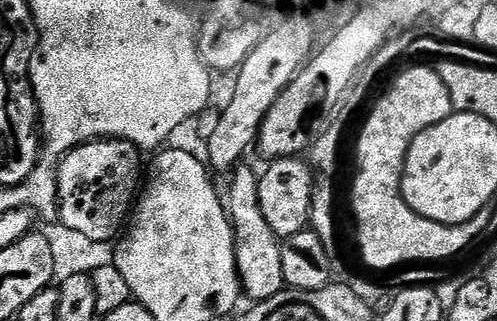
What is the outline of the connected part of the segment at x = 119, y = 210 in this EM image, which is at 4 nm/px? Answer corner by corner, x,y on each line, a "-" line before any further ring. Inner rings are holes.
124,139
92,140
69,151
57,168
59,222
68,227
68,229
73,229
94,241
115,240
123,230
135,204
142,179
140,155
142,155
141,150

